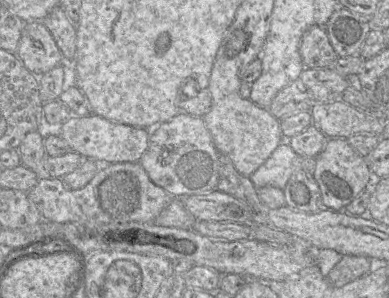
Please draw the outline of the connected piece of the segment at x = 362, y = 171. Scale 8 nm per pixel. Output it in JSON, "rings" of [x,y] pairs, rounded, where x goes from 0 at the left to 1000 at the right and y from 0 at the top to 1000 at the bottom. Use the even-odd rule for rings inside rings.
{"rings":[[[846,463],[810,530],[812,560],[805,591],[823,631],[830,695],[838,701],[882,708],[959,597],[938,527],[897,487],[892,463]]]}

